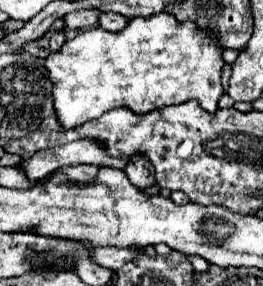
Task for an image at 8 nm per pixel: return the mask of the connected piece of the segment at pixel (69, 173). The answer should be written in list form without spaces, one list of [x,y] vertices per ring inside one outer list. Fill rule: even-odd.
[[[72,165],[72,167],[60,167],[56,173],[64,173],[72,183],[92,183],[98,177],[100,167],[96,165]]]

